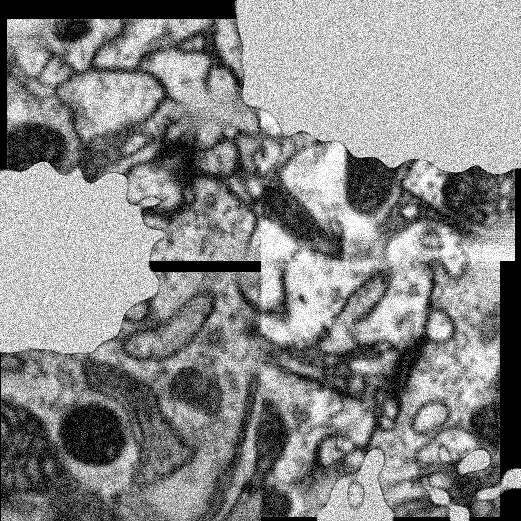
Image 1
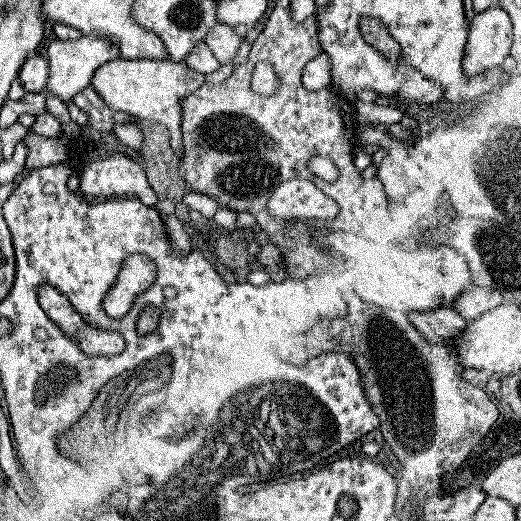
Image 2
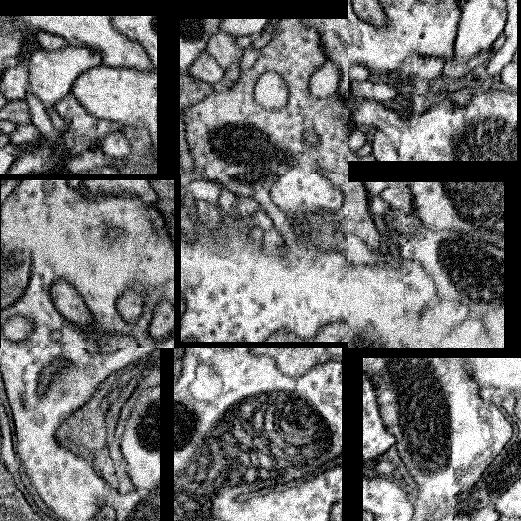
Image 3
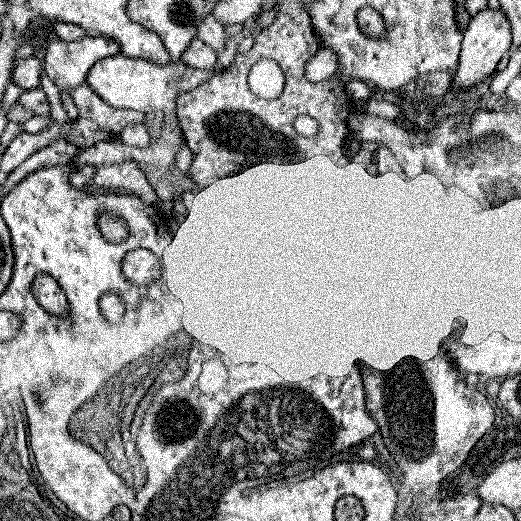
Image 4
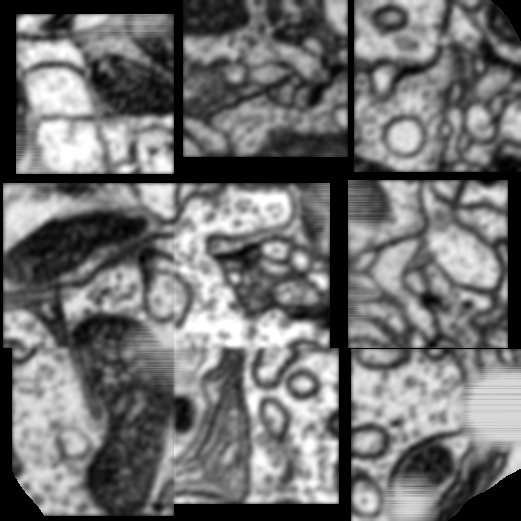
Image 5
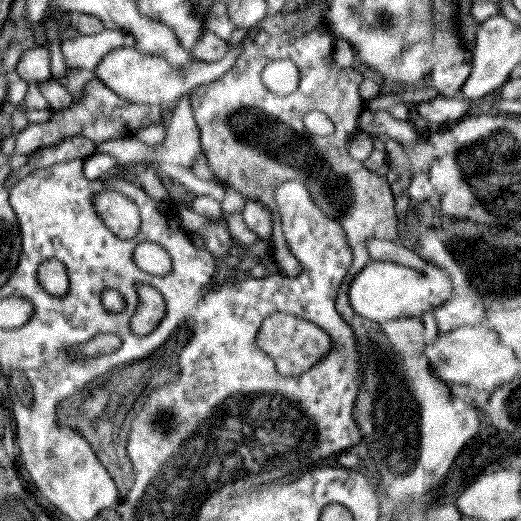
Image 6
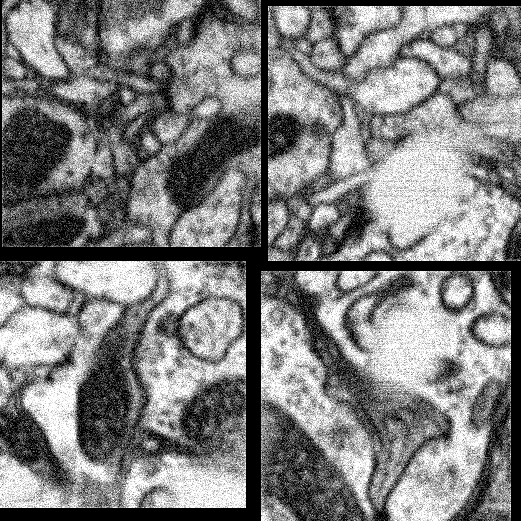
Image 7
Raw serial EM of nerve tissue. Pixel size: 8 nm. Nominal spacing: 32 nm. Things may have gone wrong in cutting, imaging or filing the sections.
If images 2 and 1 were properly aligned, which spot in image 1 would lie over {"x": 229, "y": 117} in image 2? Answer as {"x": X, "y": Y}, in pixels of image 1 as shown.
{"x": 30, "y": 129}

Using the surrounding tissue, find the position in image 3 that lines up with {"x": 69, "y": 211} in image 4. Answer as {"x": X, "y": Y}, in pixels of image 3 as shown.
{"x": 69, "y": 214}

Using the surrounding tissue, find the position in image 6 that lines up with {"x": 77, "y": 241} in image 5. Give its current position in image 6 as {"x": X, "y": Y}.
{"x": 390, "y": 395}

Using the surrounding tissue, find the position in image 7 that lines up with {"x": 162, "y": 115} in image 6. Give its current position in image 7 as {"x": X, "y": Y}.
{"x": 370, "y": 124}

